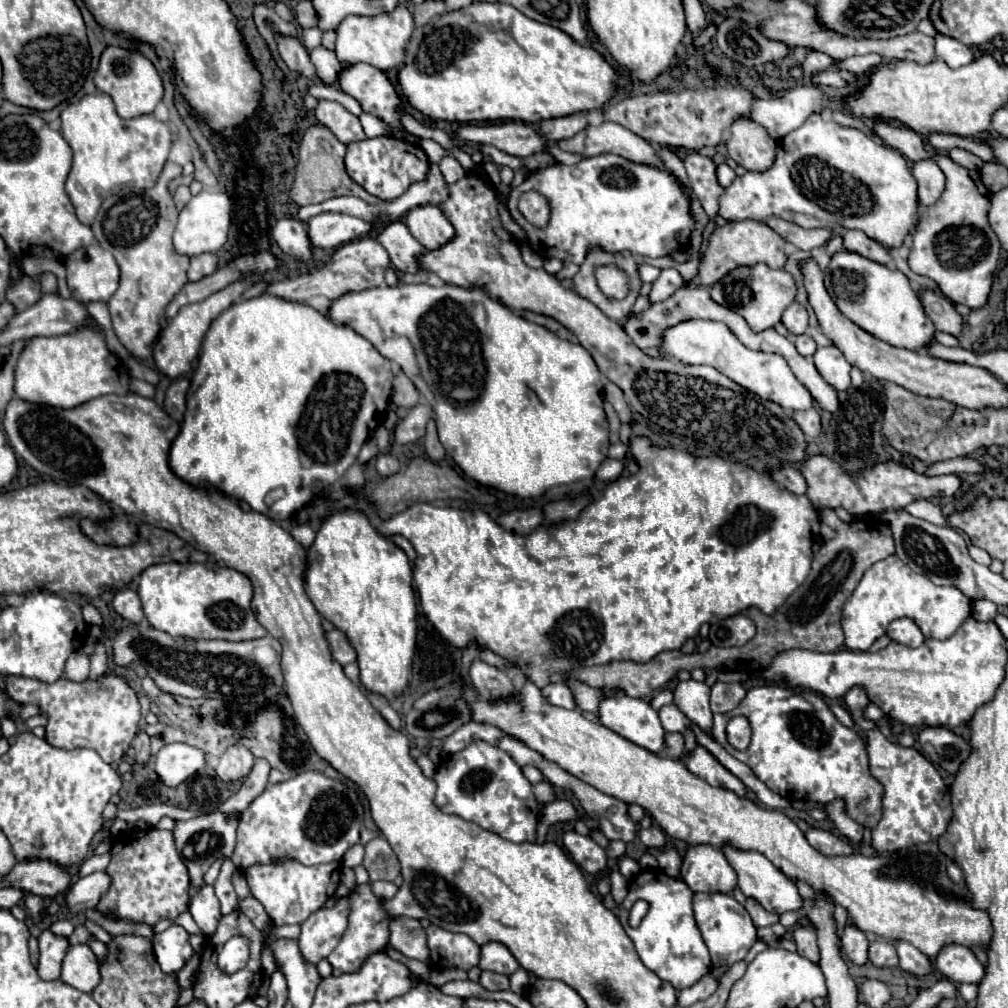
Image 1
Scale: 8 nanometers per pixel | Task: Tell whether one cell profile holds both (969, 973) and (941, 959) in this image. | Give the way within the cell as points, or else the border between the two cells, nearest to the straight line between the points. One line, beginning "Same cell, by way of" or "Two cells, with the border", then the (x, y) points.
Same cell, by way of (948, 970)

